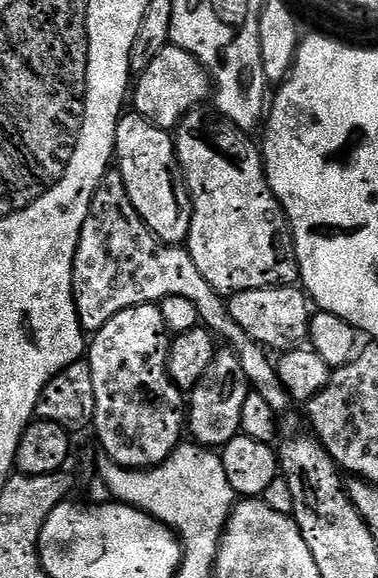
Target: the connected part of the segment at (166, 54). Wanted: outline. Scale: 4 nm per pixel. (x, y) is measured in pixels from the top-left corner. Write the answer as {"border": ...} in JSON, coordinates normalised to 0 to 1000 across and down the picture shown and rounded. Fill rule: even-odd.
{"border":[[[439,80],[410,93],[399,114],[368,126],[347,159],[347,180],[378,204],[439,225],[466,223],[484,202],[540,182],[558,166],[558,140],[548,119],[495,87]]]}

